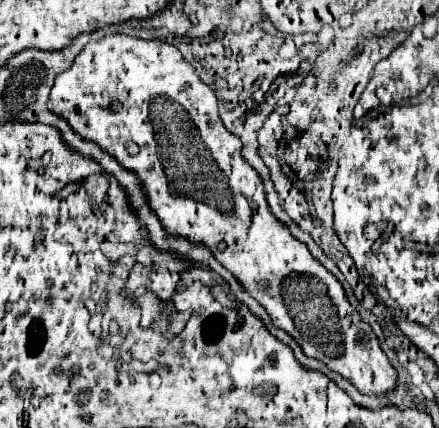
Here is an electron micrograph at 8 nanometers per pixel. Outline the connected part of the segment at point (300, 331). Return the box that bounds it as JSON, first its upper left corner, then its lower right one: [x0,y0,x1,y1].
[49,35,397,395]

